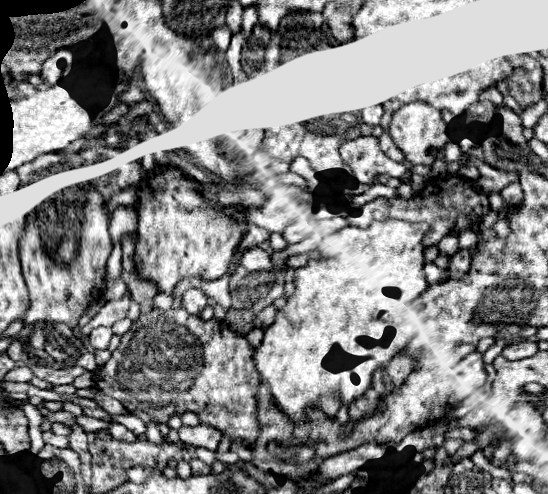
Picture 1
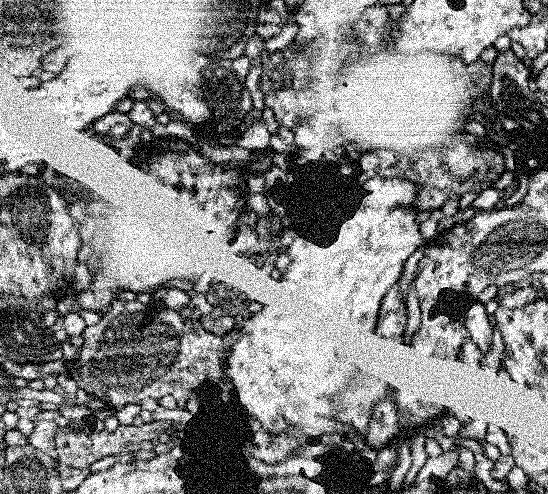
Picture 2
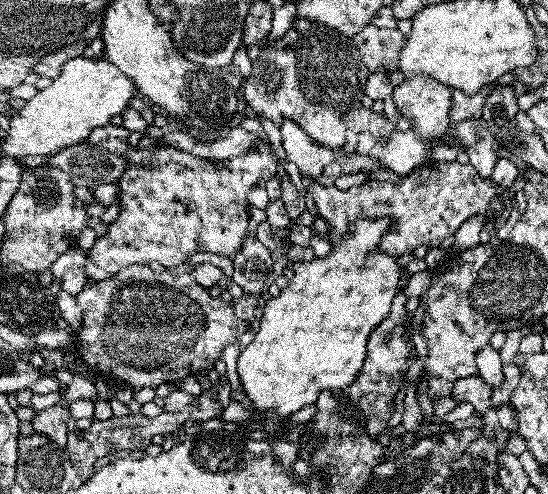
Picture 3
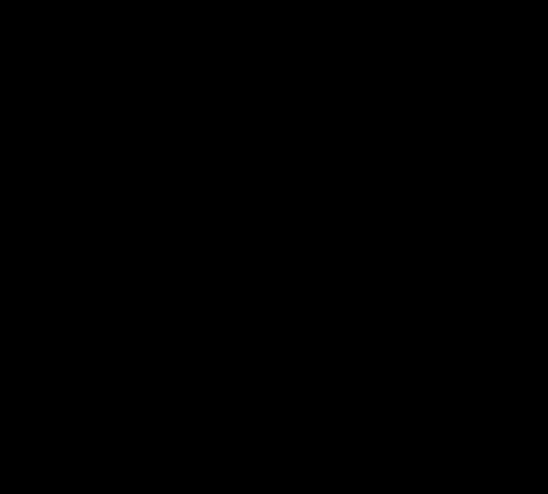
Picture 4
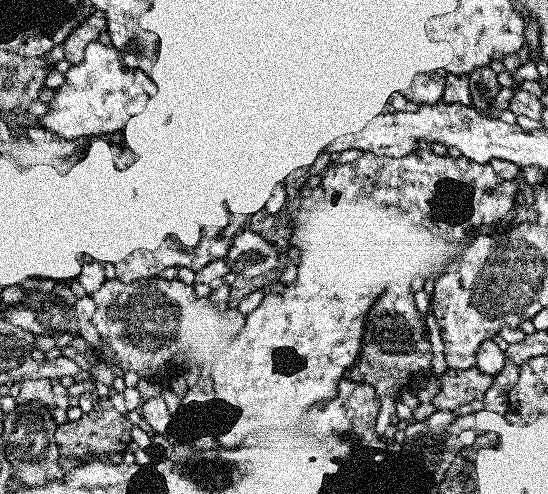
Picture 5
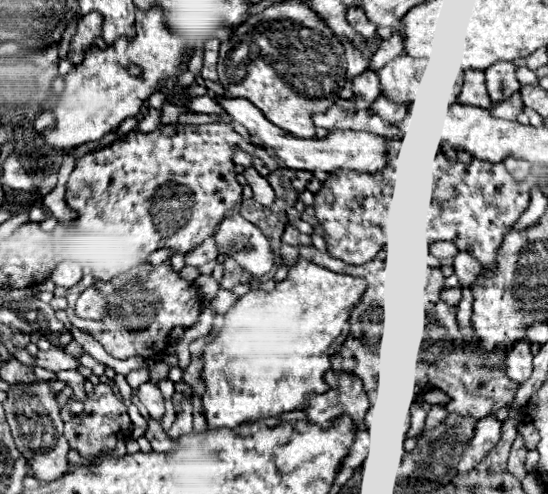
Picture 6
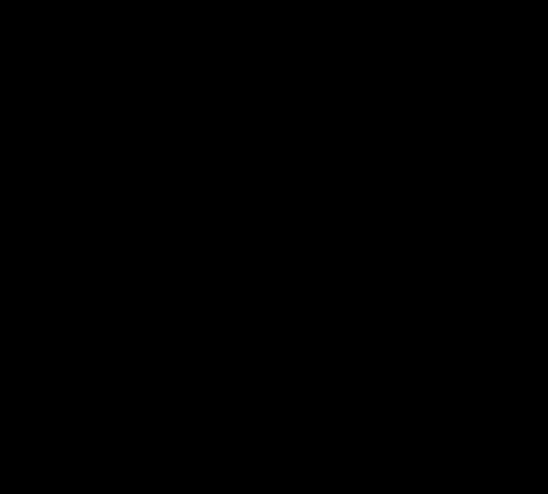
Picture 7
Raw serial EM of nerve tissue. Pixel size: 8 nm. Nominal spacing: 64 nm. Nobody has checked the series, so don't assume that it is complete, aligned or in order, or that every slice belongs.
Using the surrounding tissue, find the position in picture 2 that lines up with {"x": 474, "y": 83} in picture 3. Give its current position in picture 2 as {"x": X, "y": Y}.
{"x": 476, "y": 44}

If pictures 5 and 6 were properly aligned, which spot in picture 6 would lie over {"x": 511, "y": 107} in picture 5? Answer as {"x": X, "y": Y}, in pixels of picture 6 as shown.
{"x": 530, "y": 107}

